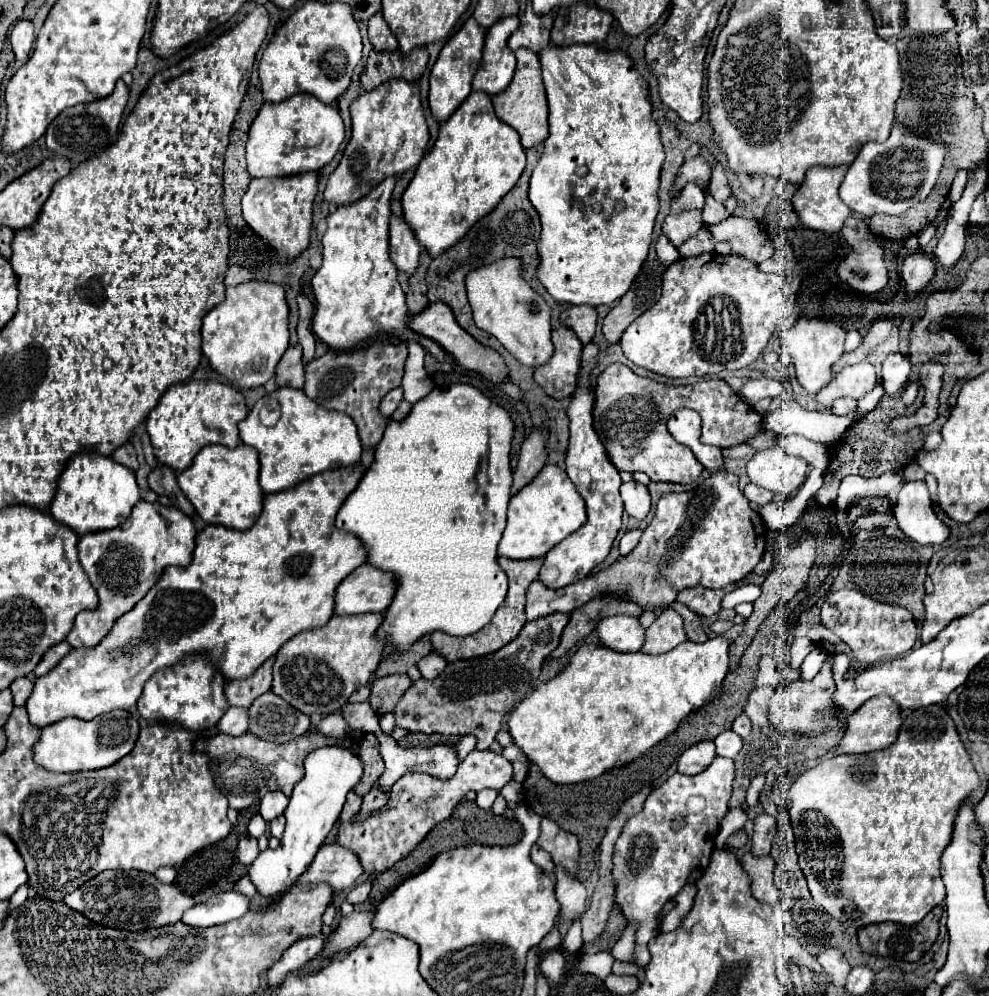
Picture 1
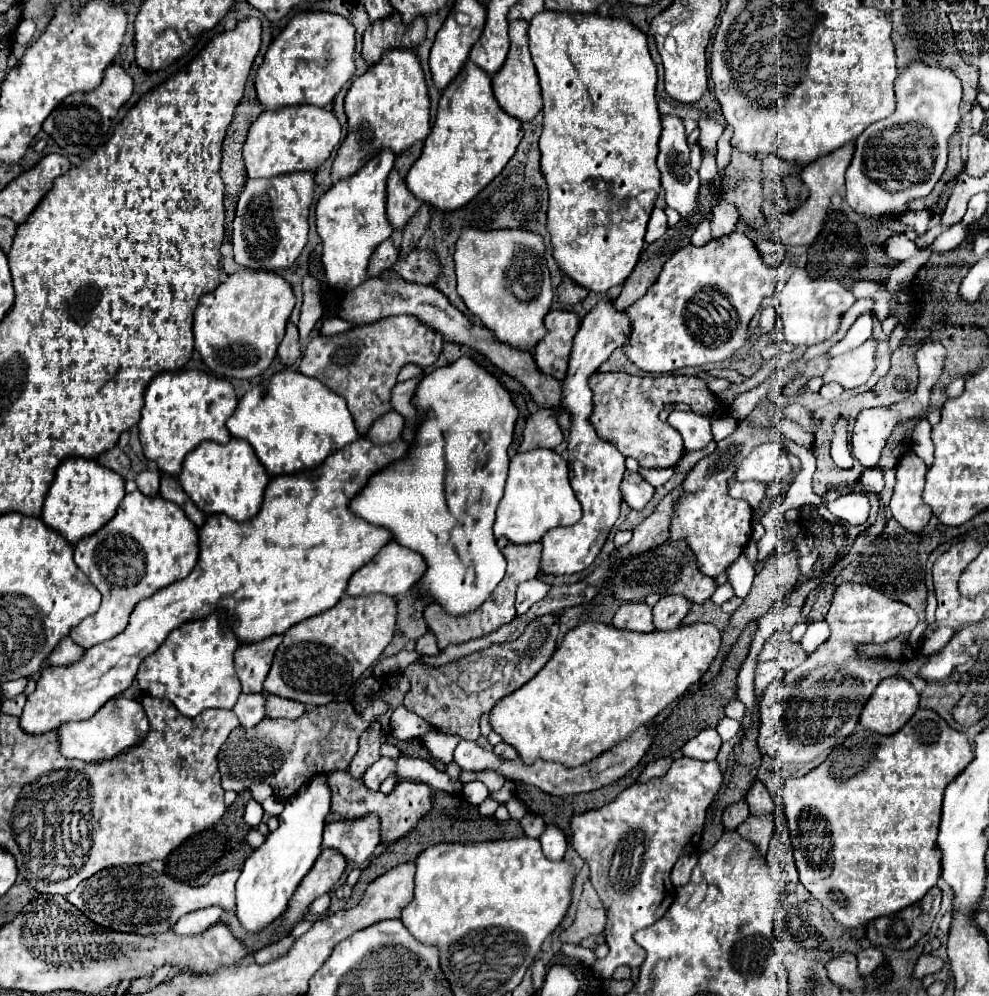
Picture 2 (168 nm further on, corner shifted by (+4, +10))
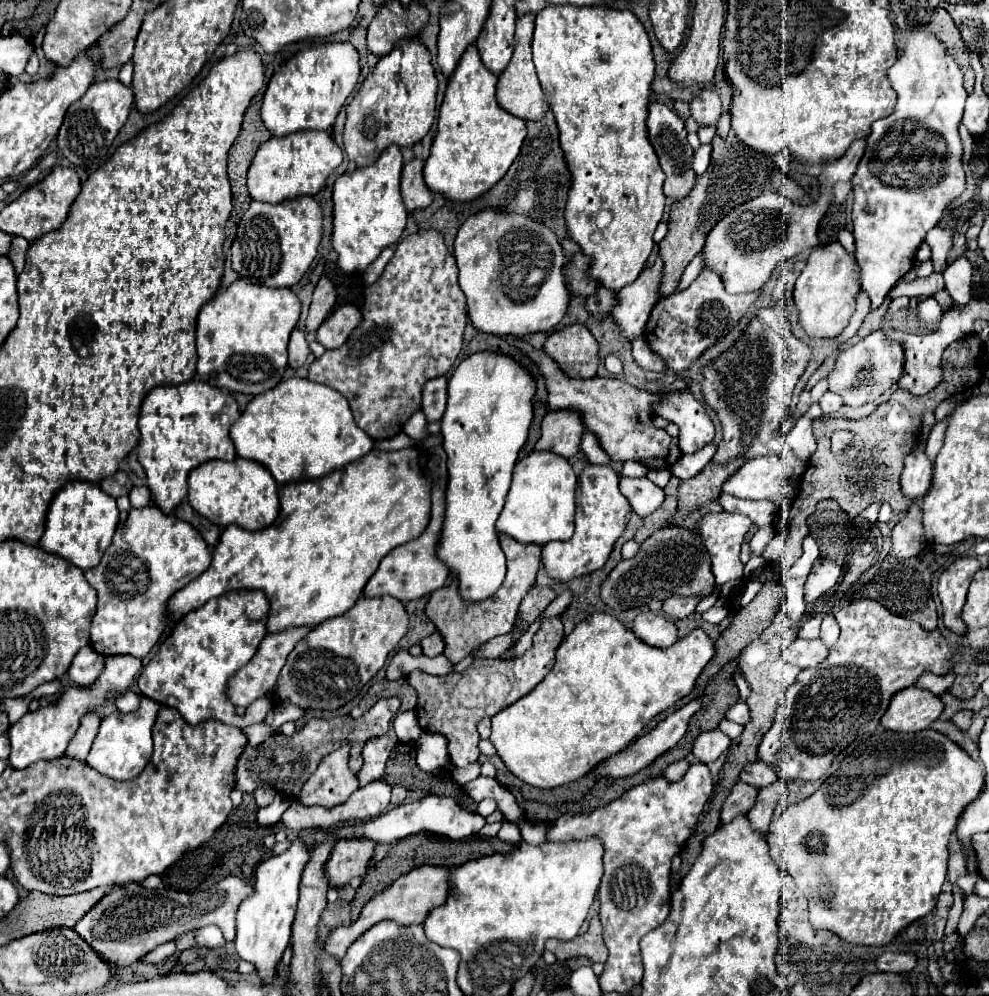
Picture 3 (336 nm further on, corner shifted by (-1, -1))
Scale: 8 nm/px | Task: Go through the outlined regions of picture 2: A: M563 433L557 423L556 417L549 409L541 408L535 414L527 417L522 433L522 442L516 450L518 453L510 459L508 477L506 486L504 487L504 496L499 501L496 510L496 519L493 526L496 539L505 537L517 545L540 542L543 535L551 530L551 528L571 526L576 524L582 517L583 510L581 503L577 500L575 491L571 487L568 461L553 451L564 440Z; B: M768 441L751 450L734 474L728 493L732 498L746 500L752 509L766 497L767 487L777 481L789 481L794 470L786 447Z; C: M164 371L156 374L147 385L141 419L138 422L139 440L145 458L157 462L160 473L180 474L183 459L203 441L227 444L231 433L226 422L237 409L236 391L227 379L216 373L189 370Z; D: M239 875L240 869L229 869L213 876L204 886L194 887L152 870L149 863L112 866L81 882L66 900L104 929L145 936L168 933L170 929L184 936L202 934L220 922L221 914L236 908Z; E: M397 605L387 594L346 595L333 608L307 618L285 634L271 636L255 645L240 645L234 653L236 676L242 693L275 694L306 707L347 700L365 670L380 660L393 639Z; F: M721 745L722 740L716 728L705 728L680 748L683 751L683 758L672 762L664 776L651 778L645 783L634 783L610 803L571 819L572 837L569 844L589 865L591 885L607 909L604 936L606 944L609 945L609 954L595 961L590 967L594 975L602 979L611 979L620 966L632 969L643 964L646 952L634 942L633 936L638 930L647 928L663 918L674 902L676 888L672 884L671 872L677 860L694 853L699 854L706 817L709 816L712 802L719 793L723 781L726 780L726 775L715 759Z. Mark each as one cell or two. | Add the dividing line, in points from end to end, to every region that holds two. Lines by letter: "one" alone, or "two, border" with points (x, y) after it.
A: two, border (552, 449), (539, 447), (518, 453)
B: two, border (734, 478), (761, 481), (767, 486)
C: one
D: two, border (225, 911), (218, 905), (206, 905), (185, 913), (172, 928)
E: two, border (282, 635), (274, 651), (269, 671), (262, 684), (264, 692)
F: two, border (683, 756), (703, 761), (715, 760)

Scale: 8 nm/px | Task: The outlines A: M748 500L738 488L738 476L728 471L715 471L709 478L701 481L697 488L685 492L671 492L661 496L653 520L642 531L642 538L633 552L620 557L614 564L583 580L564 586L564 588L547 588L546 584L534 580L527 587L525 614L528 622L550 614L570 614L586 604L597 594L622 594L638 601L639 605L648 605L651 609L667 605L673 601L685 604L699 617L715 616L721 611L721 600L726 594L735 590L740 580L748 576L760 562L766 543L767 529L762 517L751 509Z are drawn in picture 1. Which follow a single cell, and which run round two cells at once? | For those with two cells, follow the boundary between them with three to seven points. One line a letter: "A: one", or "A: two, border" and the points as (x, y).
A: two, border (738, 584), (733, 582), (719, 588), (687, 586), (675, 596), (676, 600)

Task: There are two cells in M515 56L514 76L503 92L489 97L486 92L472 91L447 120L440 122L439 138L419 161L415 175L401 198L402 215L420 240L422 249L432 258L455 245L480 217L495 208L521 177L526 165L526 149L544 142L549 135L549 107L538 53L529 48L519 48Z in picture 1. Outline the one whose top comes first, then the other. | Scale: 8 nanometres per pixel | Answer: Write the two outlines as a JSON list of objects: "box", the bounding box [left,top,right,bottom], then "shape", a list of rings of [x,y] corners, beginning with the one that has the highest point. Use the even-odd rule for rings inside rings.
[{"box":[490,48,549,149],"shape":[[[519,48],[515,51],[515,56],[516,69],[511,83],[507,85],[503,92],[494,94],[490,98],[497,118],[517,130],[523,149],[529,149],[544,142],[547,135],[549,135],[549,107],[538,53],[529,48]]]},{"box":[401,91,526,258],"shape":[[[472,91],[447,120],[440,122],[440,126],[439,138],[419,161],[415,175],[401,198],[402,215],[420,240],[422,249],[432,258],[455,245],[480,217],[491,212],[517,184],[526,165],[526,149],[523,149],[519,133],[497,118],[486,92]]]}]

